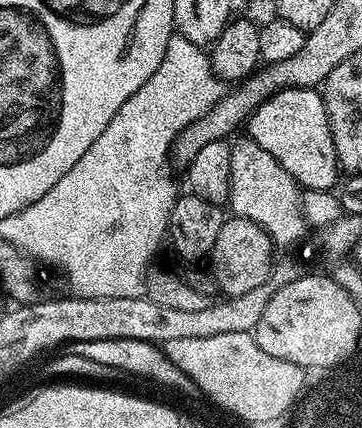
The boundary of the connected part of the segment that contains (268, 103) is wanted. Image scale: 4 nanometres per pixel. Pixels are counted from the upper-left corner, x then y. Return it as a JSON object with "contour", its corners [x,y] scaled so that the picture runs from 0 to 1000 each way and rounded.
{"contour":[[[804,203],[724,236],[680,280],[682,322],[699,325],[840,442],[920,444],[942,416],[923,320],[906,290],[895,224],[859,203]]]}

